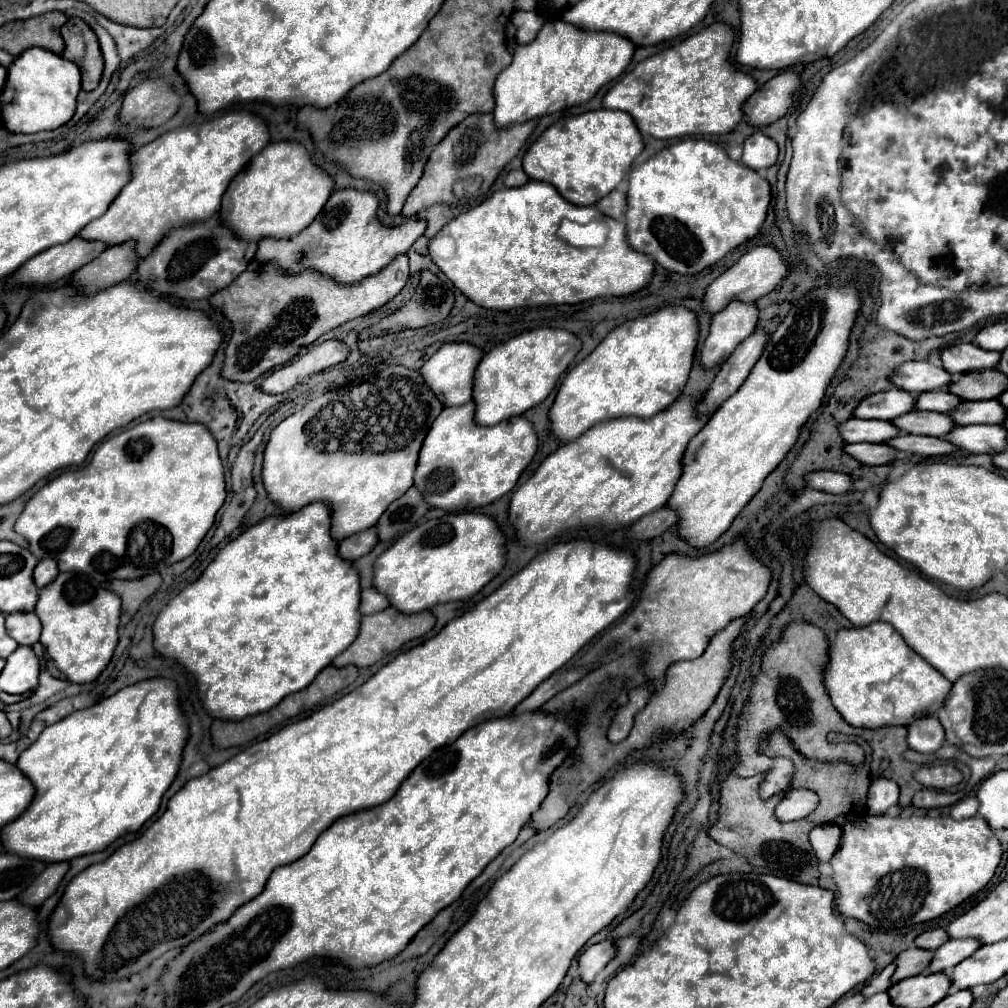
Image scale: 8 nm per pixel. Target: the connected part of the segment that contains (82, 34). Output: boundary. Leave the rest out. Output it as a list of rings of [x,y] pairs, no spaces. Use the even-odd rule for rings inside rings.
[[[72,17],[66,21],[62,29],[62,37],[66,45],[62,57],[78,65],[82,73],[82,91],[96,89],[104,69],[104,61],[94,31],[82,19]]]

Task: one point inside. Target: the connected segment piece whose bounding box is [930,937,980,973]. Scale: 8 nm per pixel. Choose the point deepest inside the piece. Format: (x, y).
(950, 954)

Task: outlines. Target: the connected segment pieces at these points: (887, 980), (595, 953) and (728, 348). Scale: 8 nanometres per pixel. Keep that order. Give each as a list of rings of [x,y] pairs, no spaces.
[[[890,963],[888,967],[884,967],[878,975],[874,975],[868,983],[866,983],[866,987],[862,989],[862,993],[864,995],[874,995],[874,993],[880,993],[880,991],[886,991],[886,989],[890,989],[892,987],[892,973],[896,971],[896,965],[894,963]]]
[[[606,939],[602,943],[590,945],[582,957],[580,957],[580,969],[582,969],[582,979],[586,983],[592,983],[594,977],[616,957],[616,943],[614,939]]]
[[[732,301],[720,313],[714,313],[710,335],[702,347],[704,367],[712,367],[716,363],[726,361],[726,357],[736,349],[736,345],[740,345],[756,329],[756,321],[756,303]]]

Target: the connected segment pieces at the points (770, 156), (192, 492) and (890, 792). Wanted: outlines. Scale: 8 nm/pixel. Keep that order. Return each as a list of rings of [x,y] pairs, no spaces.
[[[756,131],[754,135],[750,135],[744,141],[744,153],[742,153],[742,163],[754,171],[762,171],[768,169],[776,163],[778,159],[778,145],[762,135],[760,131]]]
[[[150,419],[144,423],[138,423],[132,429],[126,429],[106,441],[100,443],[100,447],[94,451],[90,465],[84,465],[76,471],[66,471],[60,477],[52,479],[50,483],[46,483],[26,505],[24,511],[20,513],[14,529],[16,533],[20,533],[30,547],[30,553],[36,559],[44,559],[44,557],[52,557],[58,563],[58,569],[62,567],[62,571],[78,571],[78,573],[86,573],[92,579],[96,579],[98,583],[104,583],[108,579],[140,579],[148,573],[154,573],[156,567],[160,565],[174,565],[178,561],[182,561],[184,557],[192,555],[198,547],[198,543],[204,539],[204,535],[208,533],[208,529],[214,523],[216,511],[222,507],[224,499],[226,499],[226,491],[224,491],[226,483],[224,483],[224,471],[222,471],[222,463],[218,457],[218,447],[214,437],[210,435],[210,431],[206,429],[206,425],[200,423],[182,423],[182,421],[170,421],[170,419]]]
[[[872,779],[868,791],[868,813],[884,815],[896,803],[898,803],[898,785],[890,779]]]

